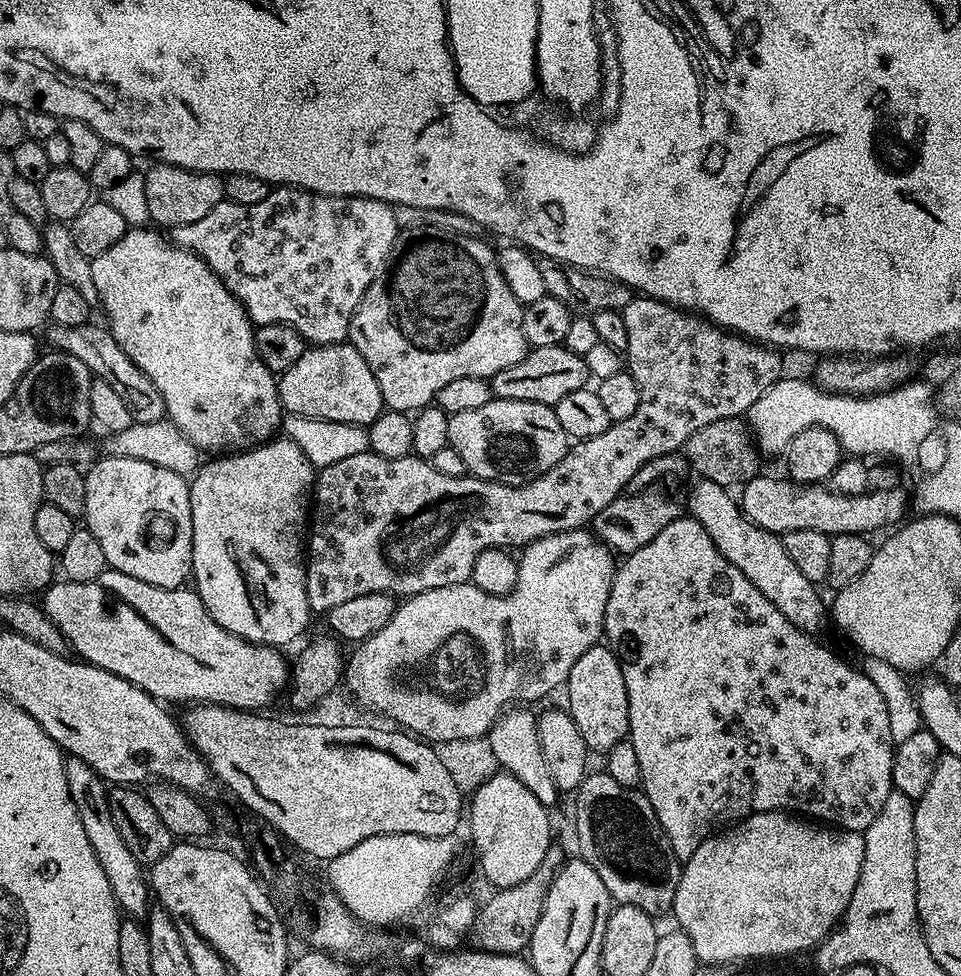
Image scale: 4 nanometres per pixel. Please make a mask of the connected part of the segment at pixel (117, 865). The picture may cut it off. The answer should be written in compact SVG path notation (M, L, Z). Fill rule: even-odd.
M68 756L64 769L74 804L82 818L82 826L86 829L86 838L90 838L90 846L94 846L98 862L102 862L102 870L106 870L106 882L110 882L110 890L114 890L116 907L128 918L147 917L154 904L150 880L145 865L130 854L126 842L122 842L122 834L118 834L118 826L114 826L114 818L110 818L109 785L77 756Z

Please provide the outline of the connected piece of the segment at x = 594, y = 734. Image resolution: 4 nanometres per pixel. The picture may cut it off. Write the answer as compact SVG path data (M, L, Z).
M603 643L586 650L586 654L574 662L574 670L570 670L568 675L566 691L566 710L574 718L574 726L578 726L578 734L582 734L582 742L586 742L589 750L607 754L611 748L618 746L618 742L626 739L630 718L626 678L622 678L622 666L618 658Z

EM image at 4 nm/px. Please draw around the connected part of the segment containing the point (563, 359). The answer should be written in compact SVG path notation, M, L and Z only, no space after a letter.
M563 344L531 349L522 358L522 362L506 366L506 370L498 370L498 374L490 377L495 399L538 402L549 406L555 406L562 398L566 398L566 394L574 394L574 390L585 387L589 380L584 358L566 350Z

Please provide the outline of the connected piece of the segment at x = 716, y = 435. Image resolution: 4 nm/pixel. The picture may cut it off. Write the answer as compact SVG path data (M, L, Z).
M741 417L719 419L708 426L700 427L687 440L684 455L693 473L696 472L695 475L727 488L742 486L761 471L762 458L759 449L747 423Z

